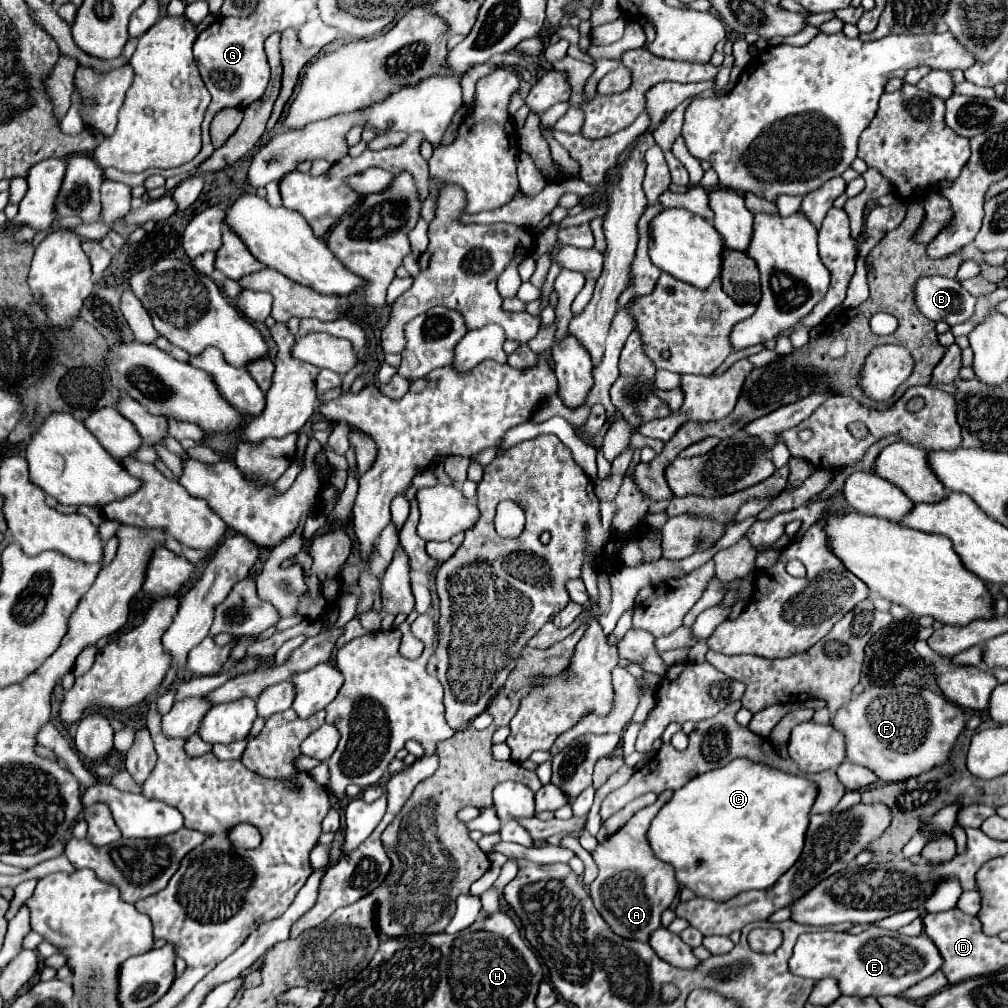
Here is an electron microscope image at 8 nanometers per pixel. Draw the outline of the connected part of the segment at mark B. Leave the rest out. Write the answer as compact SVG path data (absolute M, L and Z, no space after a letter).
M931 275L915 283L915 305L931 321L945 321L949 325L963 323L973 315L975 297L967 293L959 281Z

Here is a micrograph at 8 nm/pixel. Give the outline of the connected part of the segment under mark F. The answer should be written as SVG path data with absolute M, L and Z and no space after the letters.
M871 685L835 713L833 727L845 735L847 759L851 763L871 769L885 783L899 783L949 761L955 739L967 727L967 715L943 695L929 689Z

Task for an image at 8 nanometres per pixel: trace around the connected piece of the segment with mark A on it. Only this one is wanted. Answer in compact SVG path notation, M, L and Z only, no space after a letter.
M663 791L653 805L637 811L625 827L609 835L605 843L599 843L597 849L593 851L599 875L589 885L589 893L601 917L621 937L647 941L649 933L661 927L661 913L673 903L679 891L673 865L659 861L647 841L651 821L655 819L657 811L671 799L671 795L673 791Z

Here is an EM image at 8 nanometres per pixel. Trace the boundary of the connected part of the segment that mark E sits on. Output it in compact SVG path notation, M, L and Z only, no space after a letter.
M869 927L859 935L833 931L805 933L797 939L793 957L789 959L789 971L793 975L813 981L835 977L841 993L855 997L901 995L905 989L931 977L937 969L941 969L941 965L941 953L925 933L919 937L907 937L879 927Z

